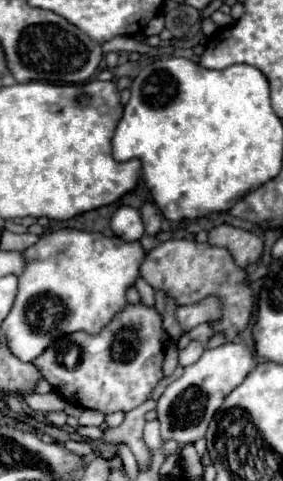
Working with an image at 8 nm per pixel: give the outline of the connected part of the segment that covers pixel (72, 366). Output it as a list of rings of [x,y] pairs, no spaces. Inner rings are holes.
[[[143,301],[135,305],[127,303],[99,333],[91,335],[85,331],[75,331],[75,333],[63,335],[51,347],[47,347],[33,361],[33,365],[61,395],[63,395],[63,371],[65,371],[65,387],[67,387],[69,397],[85,409],[95,409],[105,415],[115,413],[115,411],[131,411],[143,401],[147,401],[151,397],[153,387],[163,379],[161,367],[165,359],[165,343],[161,341],[161,335],[163,335],[161,313],[155,307],[147,307],[143,305]]]

